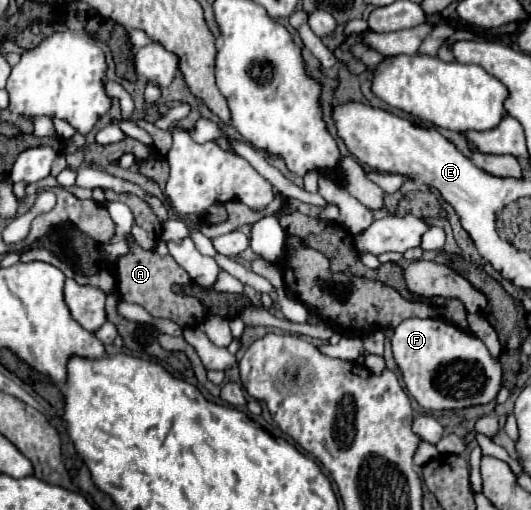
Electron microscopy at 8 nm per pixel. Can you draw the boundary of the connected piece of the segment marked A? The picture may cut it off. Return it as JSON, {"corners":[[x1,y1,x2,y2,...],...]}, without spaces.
{"corners":[[132,236,128,240,128,252,118,258,118,276,120,276,120,296,124,302,134,302,146,308,150,314,160,314,162,318,168,318,176,322,180,328,200,324,204,320,202,304,192,296,178,296,172,294,174,284,190,282,188,272,178,266,178,262,172,256,160,256,156,250,144,250,136,244]]}

